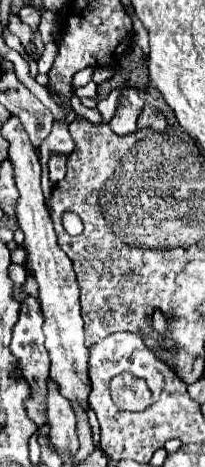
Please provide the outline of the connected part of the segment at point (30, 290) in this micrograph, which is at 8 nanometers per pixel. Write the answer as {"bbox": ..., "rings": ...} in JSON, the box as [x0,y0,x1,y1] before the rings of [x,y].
{"bbox":[24,264,39,301],"rings":[[[24,264],[24,268],[26,268],[26,272],[28,272],[28,276],[26,276],[26,282],[24,282],[24,292],[28,294],[28,296],[32,296],[32,298],[35,298],[39,301],[38,297],[38,284],[36,284],[36,280],[34,280],[34,276],[32,276],[32,270]]]}

